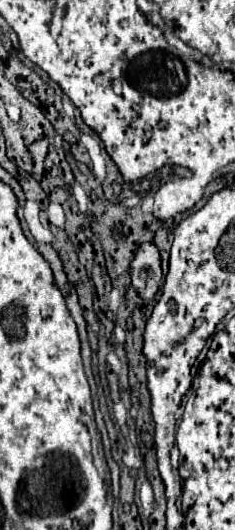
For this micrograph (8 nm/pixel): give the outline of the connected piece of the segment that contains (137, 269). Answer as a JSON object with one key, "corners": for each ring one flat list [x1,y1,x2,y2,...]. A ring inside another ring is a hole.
{"corners":[[141,243,131,261,133,287,141,299,149,301,161,285,161,255,155,243]]}

